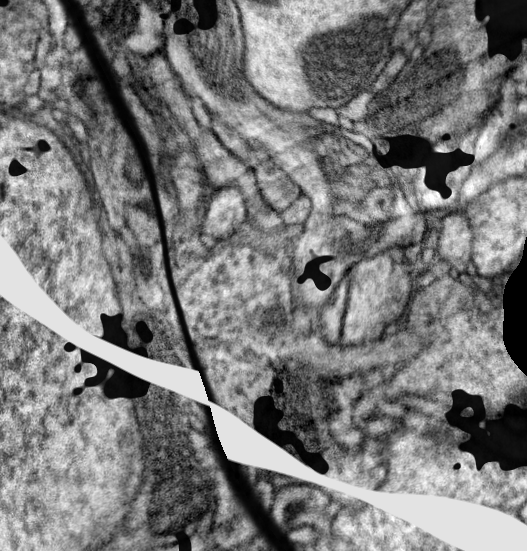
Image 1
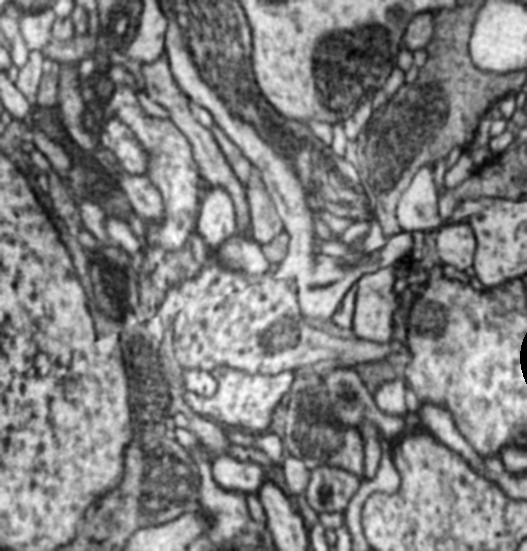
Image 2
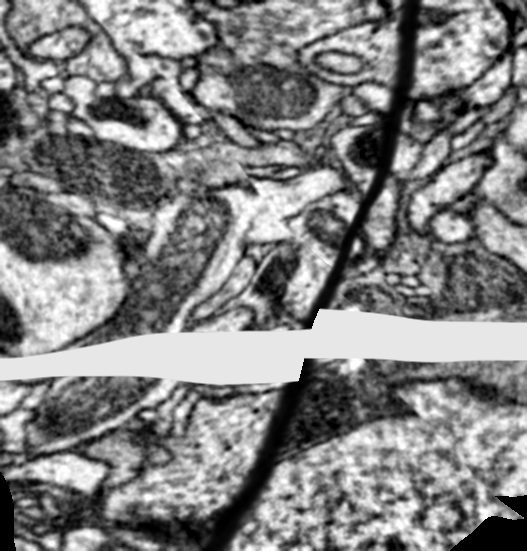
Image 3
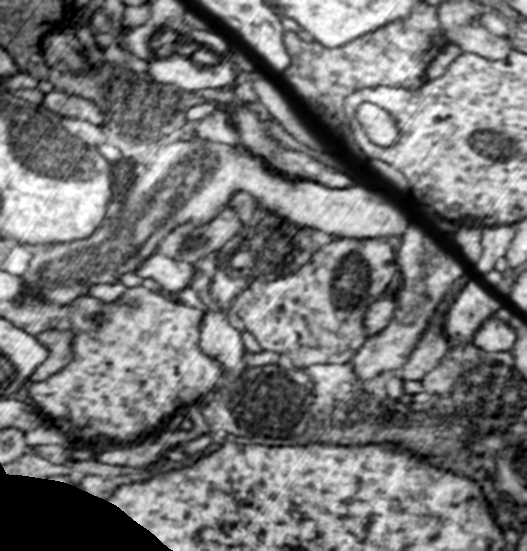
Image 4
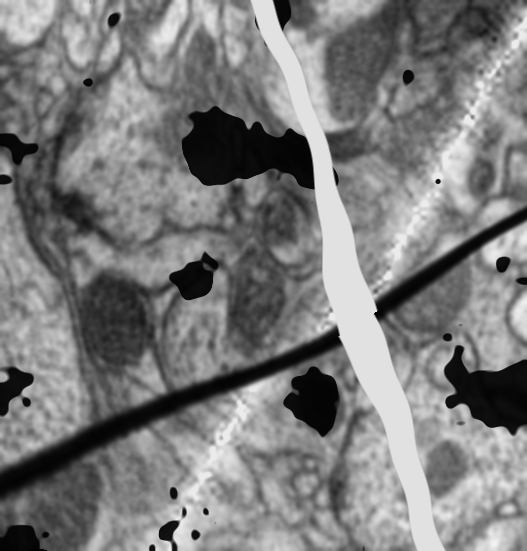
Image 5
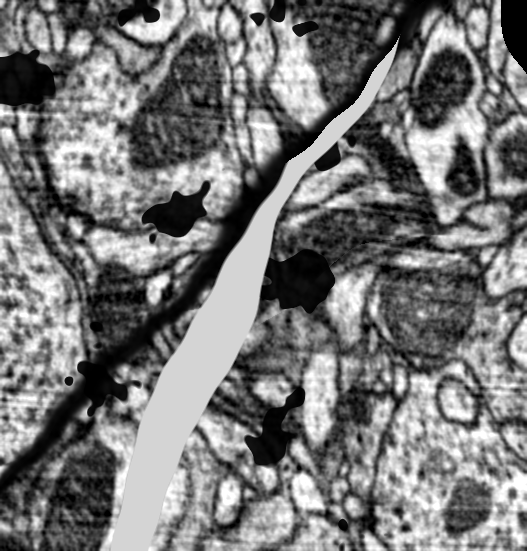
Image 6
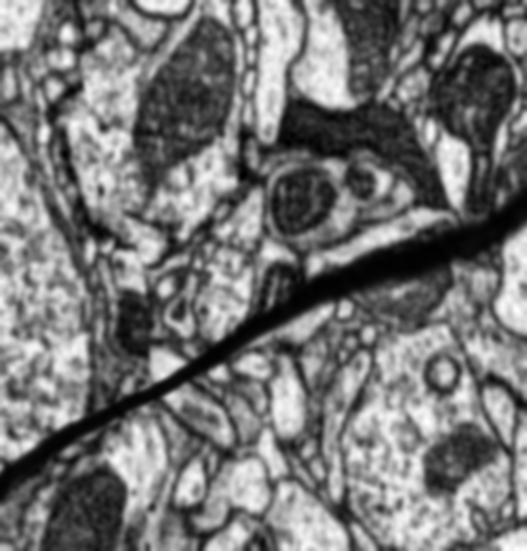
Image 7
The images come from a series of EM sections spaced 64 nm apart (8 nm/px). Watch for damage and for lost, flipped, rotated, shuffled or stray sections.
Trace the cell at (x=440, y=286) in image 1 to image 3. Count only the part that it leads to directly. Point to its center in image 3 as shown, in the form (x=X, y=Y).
(x=275, y=94)

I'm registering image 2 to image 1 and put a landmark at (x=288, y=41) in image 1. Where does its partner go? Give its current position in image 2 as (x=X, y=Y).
(x=296, y=37)

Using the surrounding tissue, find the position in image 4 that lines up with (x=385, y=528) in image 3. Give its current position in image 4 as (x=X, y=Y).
(x=294, y=536)

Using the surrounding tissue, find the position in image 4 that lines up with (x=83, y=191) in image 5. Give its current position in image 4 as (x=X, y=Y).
(x=154, y=419)

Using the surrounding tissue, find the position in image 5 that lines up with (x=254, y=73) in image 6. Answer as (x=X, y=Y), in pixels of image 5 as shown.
(x=253, y=84)

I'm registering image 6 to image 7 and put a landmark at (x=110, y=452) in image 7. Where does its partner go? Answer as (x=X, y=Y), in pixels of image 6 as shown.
(x=97, y=419)

